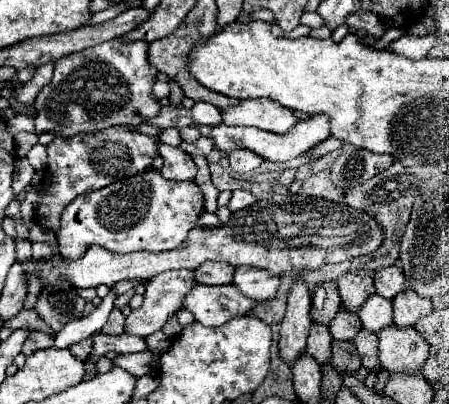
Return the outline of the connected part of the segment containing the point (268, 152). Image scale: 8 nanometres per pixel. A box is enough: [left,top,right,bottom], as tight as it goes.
[211,116,331,162]

